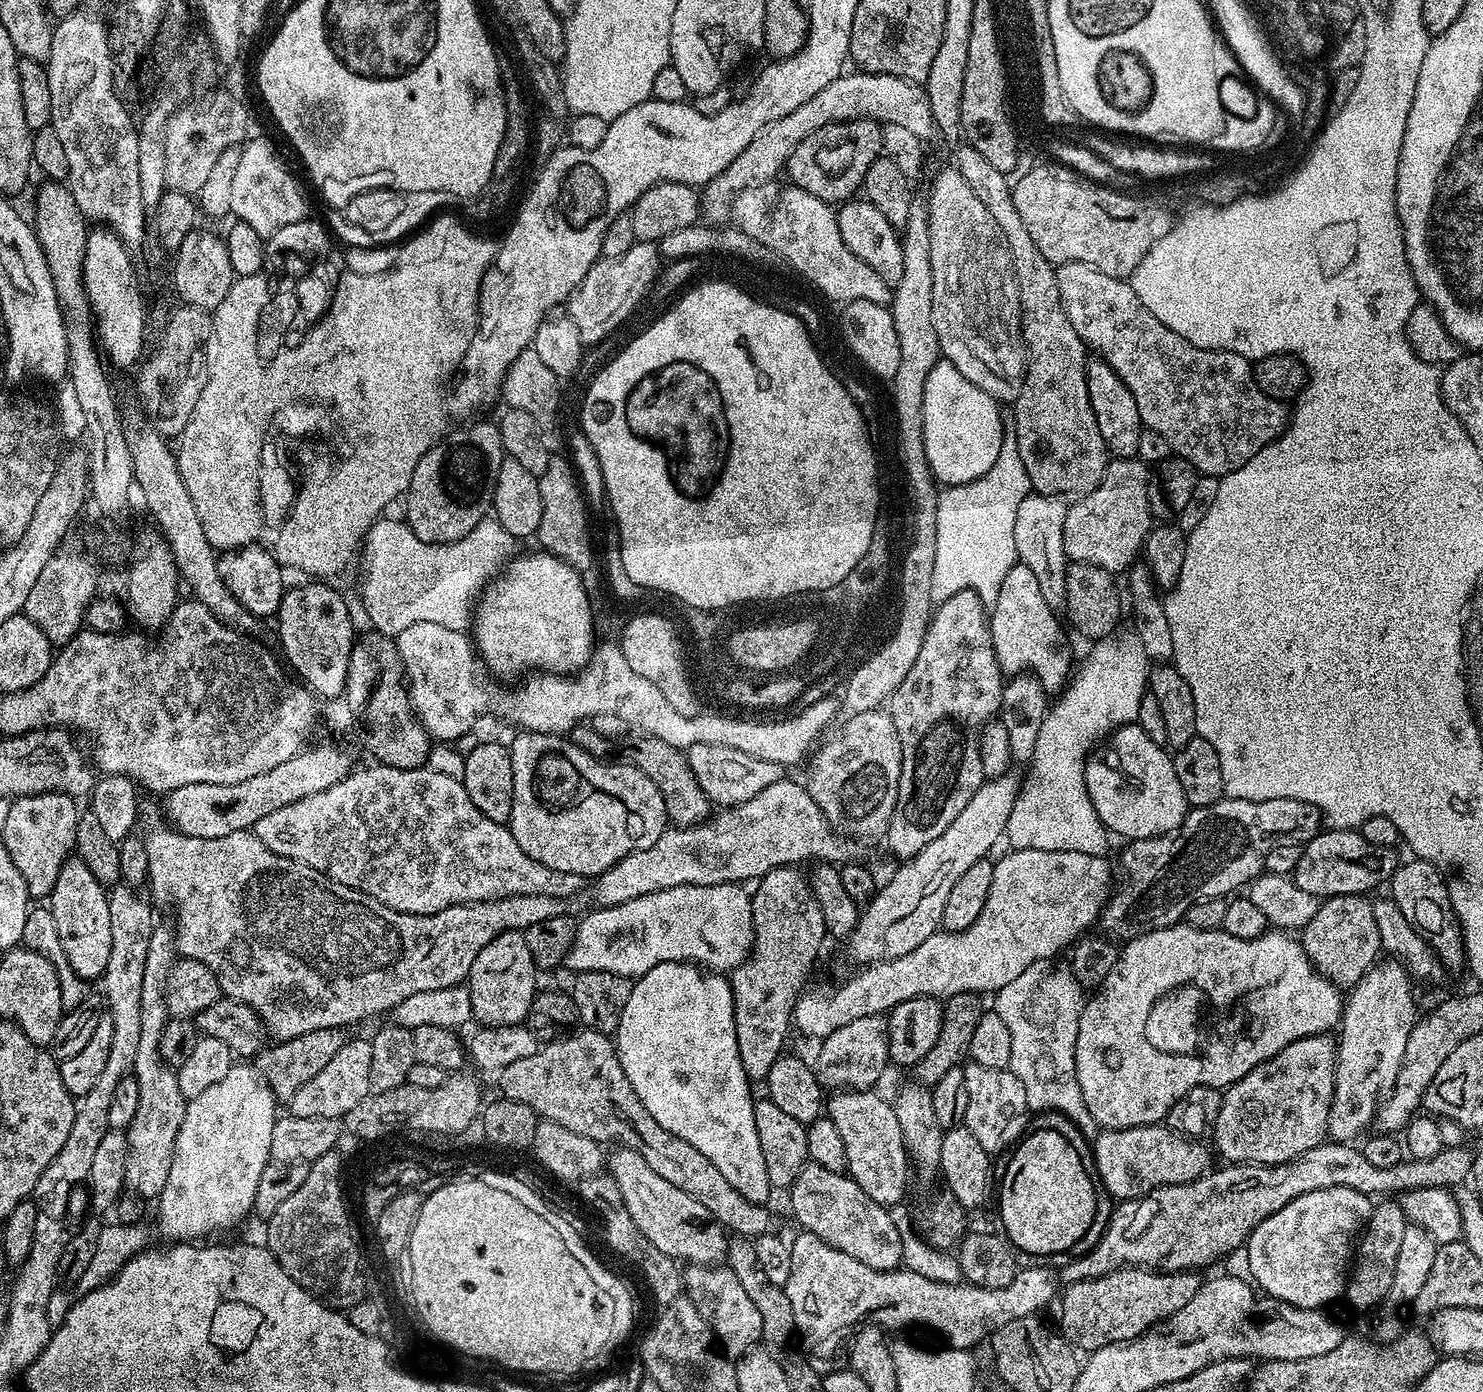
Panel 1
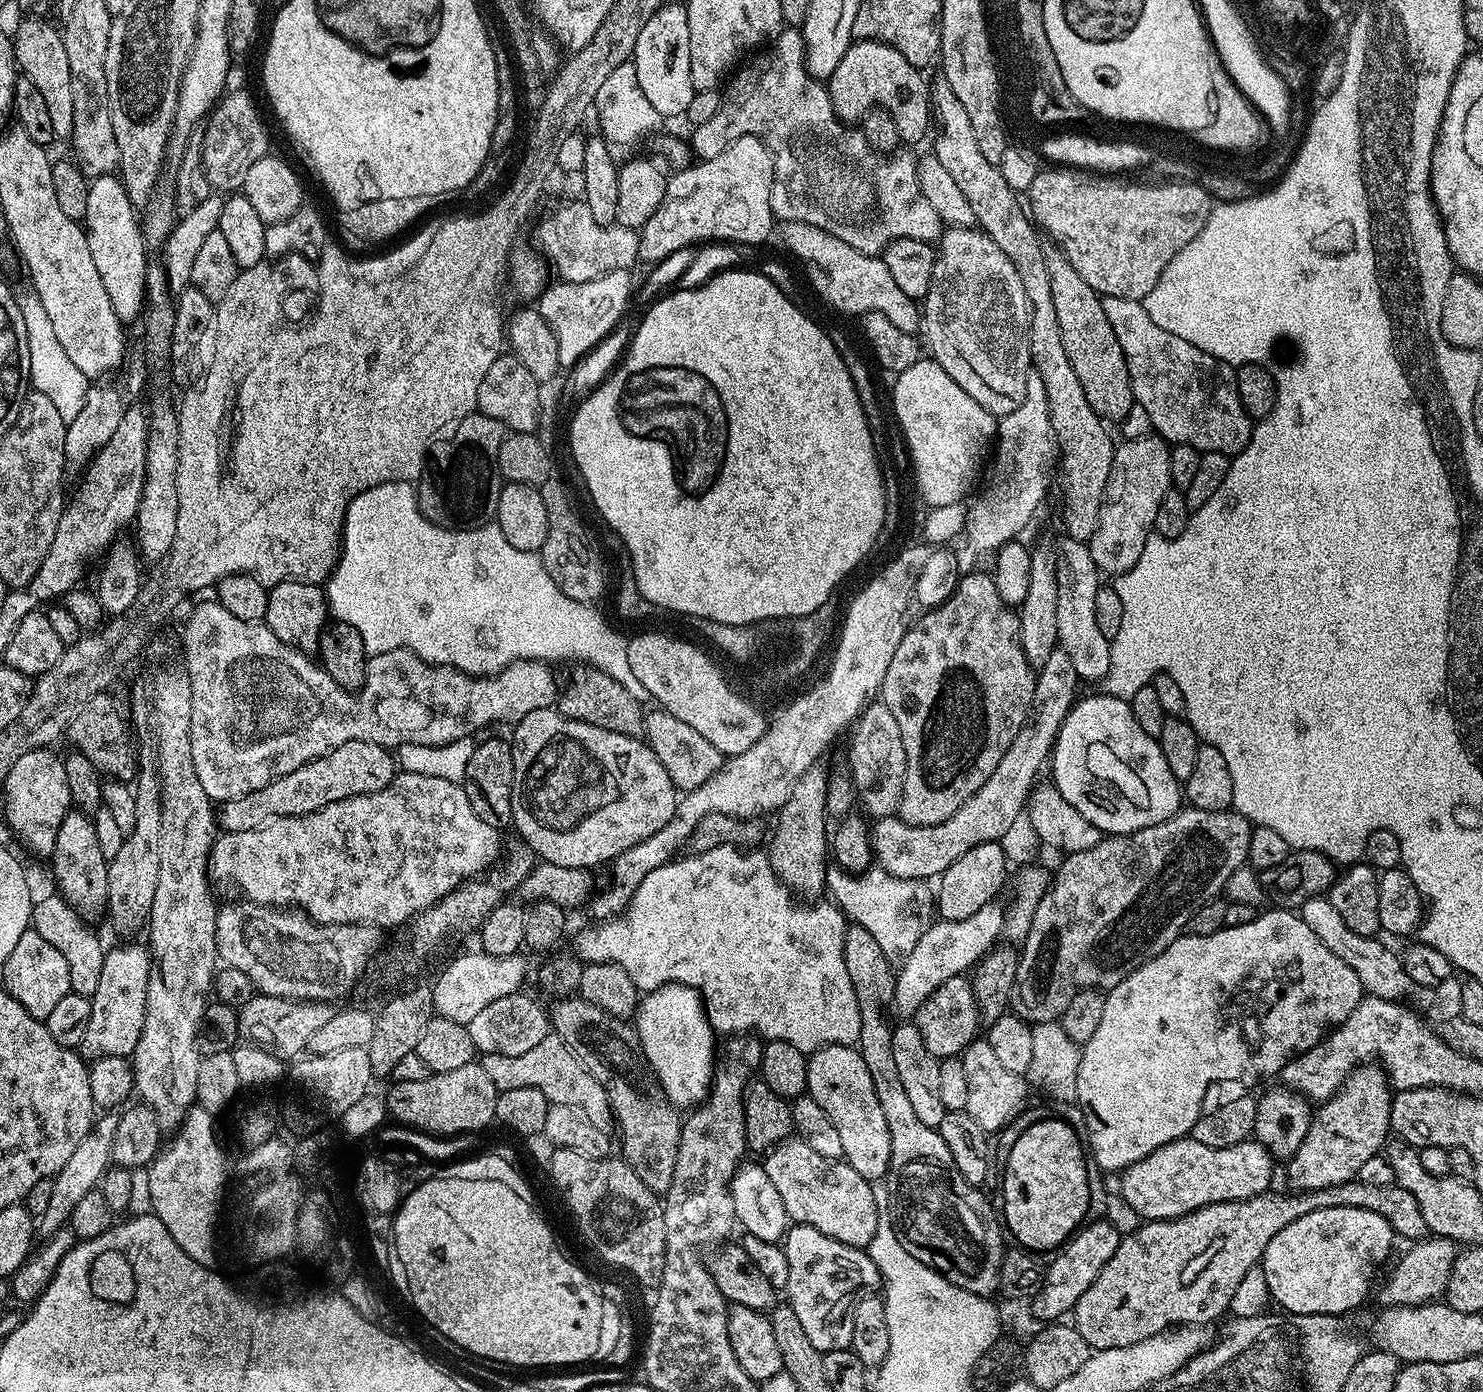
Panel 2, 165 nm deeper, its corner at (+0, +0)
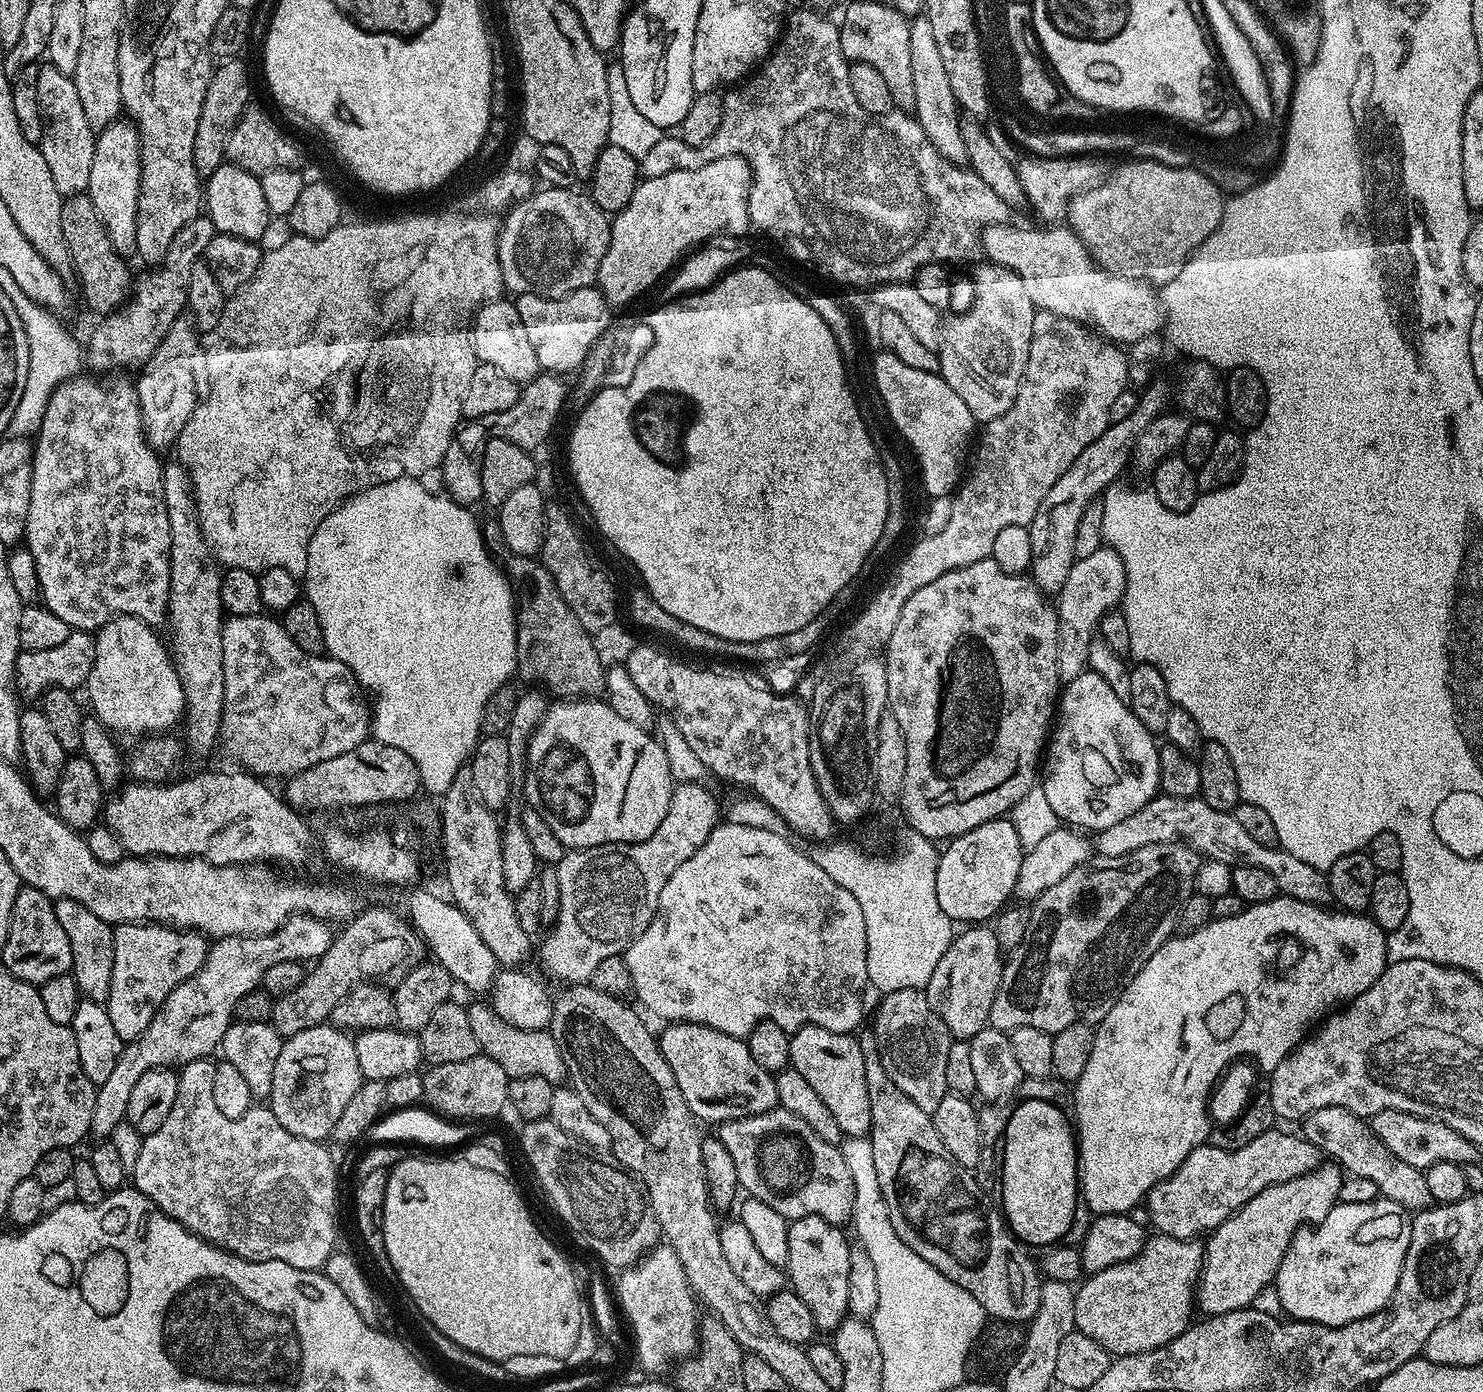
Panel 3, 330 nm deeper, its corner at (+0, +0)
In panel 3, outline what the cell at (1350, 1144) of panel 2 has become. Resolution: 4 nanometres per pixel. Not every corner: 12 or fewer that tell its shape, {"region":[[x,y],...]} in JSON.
{"region":[[1321,1162],[1213,1228],[1195,1307],[1255,1305],[1296,1233],[1337,1204]]}

